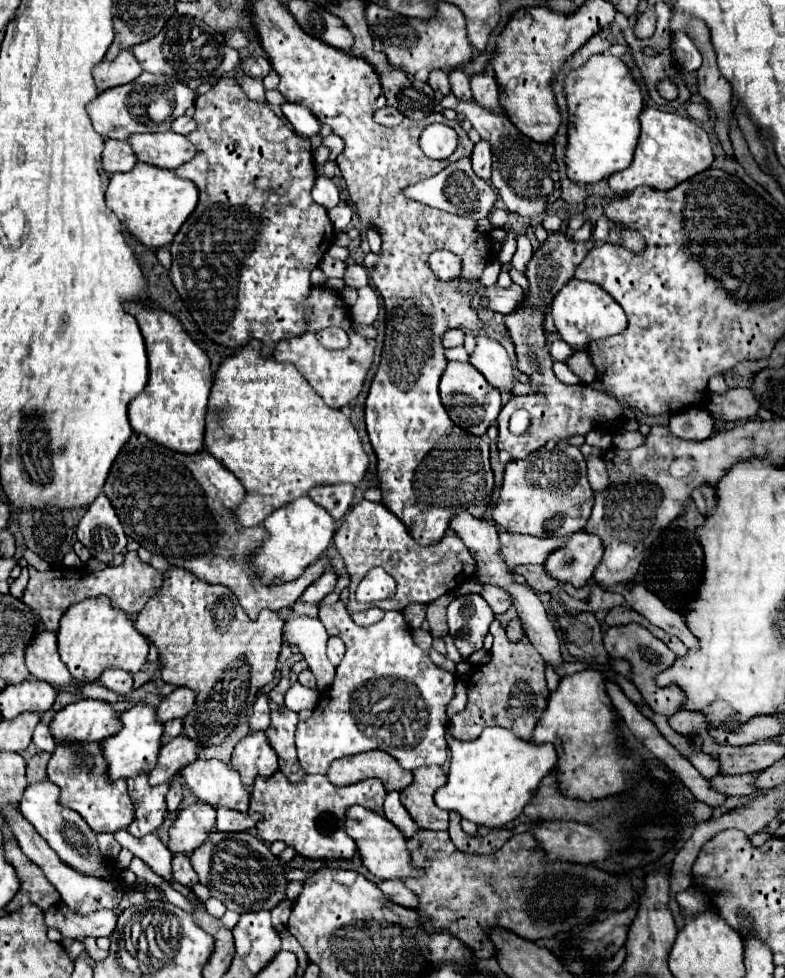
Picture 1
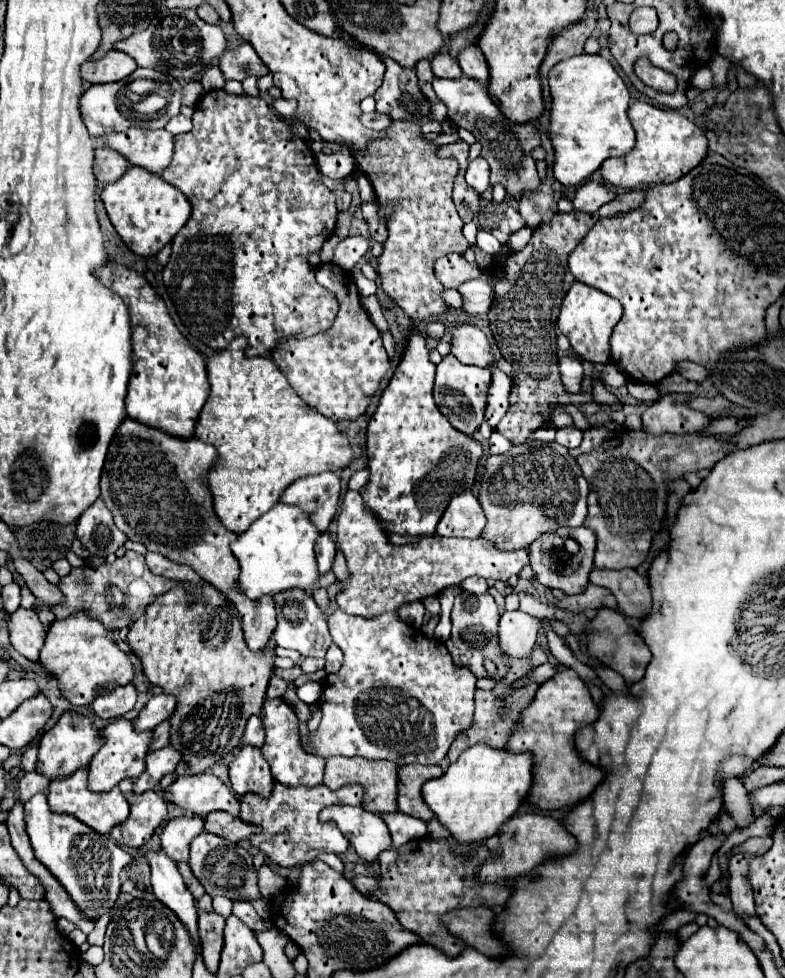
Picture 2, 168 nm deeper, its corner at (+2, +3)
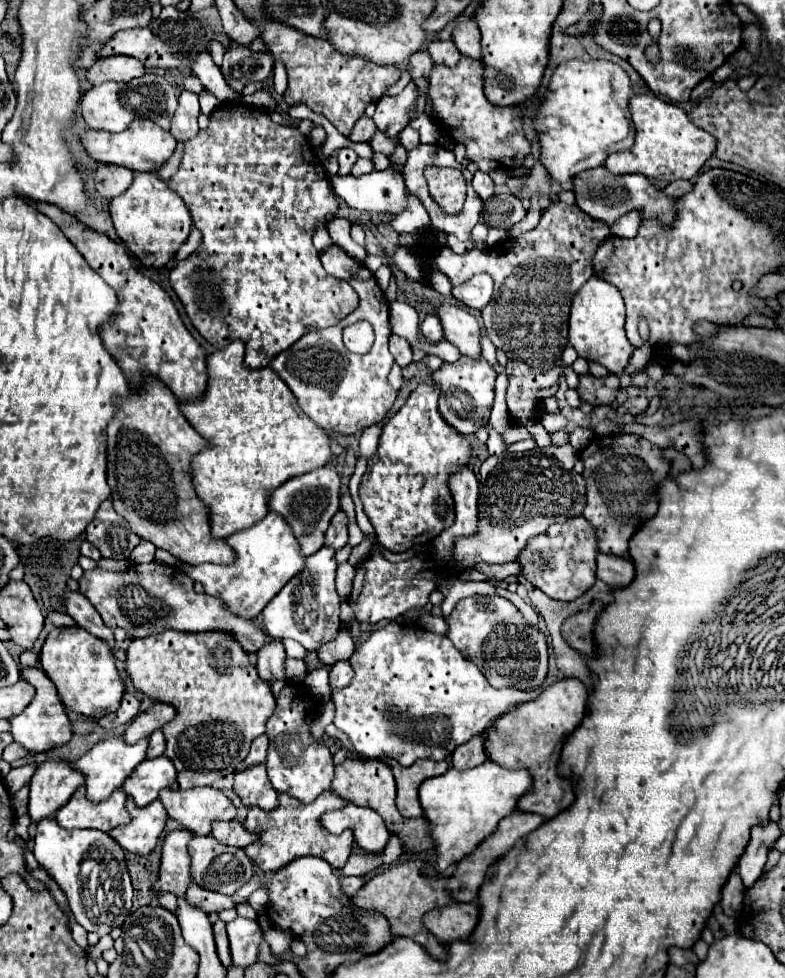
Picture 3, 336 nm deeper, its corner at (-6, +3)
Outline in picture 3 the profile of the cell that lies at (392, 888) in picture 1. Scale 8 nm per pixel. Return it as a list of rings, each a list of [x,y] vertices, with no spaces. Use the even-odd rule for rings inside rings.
[[[340,876],[340,886],[346,896],[354,896],[364,886],[364,878],[362,876],[348,876],[348,878]]]

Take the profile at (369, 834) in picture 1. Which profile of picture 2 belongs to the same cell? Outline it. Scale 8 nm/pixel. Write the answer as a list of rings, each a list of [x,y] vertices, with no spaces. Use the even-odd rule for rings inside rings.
[[[328,806],[320,812],[320,822],[336,822],[360,858],[374,862],[382,850],[392,844],[384,820],[376,814],[362,810],[362,806]]]

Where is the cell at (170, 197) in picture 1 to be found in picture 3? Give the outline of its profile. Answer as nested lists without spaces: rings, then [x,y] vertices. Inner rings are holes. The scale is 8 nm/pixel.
[[[134,172],[132,186],[124,194],[110,200],[110,214],[118,236],[148,268],[162,268],[176,254],[192,228],[192,216],[188,214],[184,200],[152,172]]]

